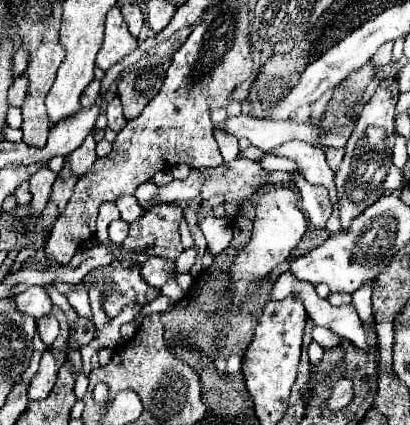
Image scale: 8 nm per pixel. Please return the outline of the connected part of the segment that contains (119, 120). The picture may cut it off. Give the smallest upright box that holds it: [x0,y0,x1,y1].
[105,96,127,132]

